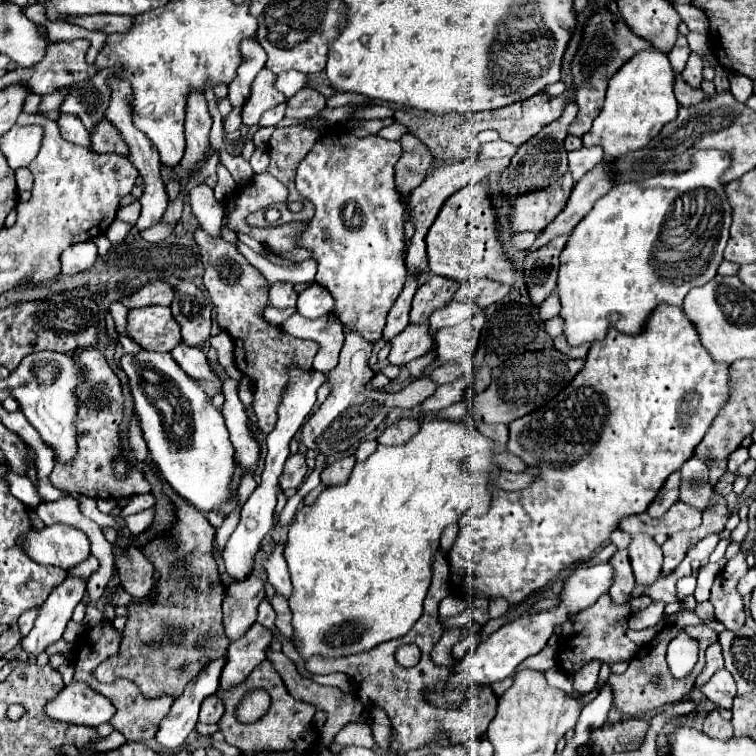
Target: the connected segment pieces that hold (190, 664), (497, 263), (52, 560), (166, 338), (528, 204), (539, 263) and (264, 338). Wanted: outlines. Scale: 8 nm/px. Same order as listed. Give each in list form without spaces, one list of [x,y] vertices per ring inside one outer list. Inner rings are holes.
[[[163,482],[163,490],[177,504],[177,522],[169,532],[157,536],[143,548],[143,554],[153,562],[155,570],[159,570],[161,574],[159,584],[149,594],[149,602],[129,606],[121,652],[99,664],[95,670],[99,682],[111,684],[119,678],[131,680],[133,684],[137,684],[145,698],[179,698],[189,680],[193,680],[209,662],[227,656],[229,646],[229,640],[221,632],[221,602],[225,596],[225,586],[219,582],[217,564],[211,554],[215,528],[197,508],[181,500],[181,496],[177,496],[177,492],[169,488],[169,484]],[[165,624],[183,628],[185,640],[179,646],[171,644],[165,638]],[[201,634],[211,634],[211,640],[203,648],[195,648],[193,642]],[[151,638],[161,638],[163,646],[159,650],[145,646],[145,640]]]
[[[477,182],[461,188],[443,204],[439,216],[427,232],[427,256],[429,268],[437,276],[451,278],[455,282],[475,282],[489,278],[501,284],[513,284],[515,272],[511,262],[503,256],[501,242],[495,232],[495,208],[485,192],[485,184]]]
[[[51,524],[41,530],[31,528],[23,536],[23,552],[41,566],[57,566],[69,572],[91,554],[89,538],[67,524]]]
[[[145,306],[129,310],[127,336],[145,350],[169,352],[181,340],[177,322],[167,306]]]
[[[565,174],[549,188],[517,196],[509,212],[511,232],[541,232],[565,208],[573,186],[573,178]]]
[[[569,234],[551,240],[545,248],[531,252],[523,262],[523,278],[527,286],[527,294],[533,306],[539,306],[557,286],[557,270],[559,270],[559,254],[565,248]]]
[[[195,228],[193,236],[199,246],[201,262],[205,266],[205,288],[211,296],[213,306],[217,308],[217,322],[233,338],[235,364],[253,382],[253,412],[257,416],[259,428],[269,434],[273,430],[273,424],[277,422],[277,404],[281,402],[281,388],[285,388],[289,364],[299,364],[301,368],[309,370],[319,344],[313,340],[293,338],[279,326],[271,326],[269,322],[265,322],[263,310],[267,308],[267,280],[237,252],[231,242],[225,242],[221,236],[213,238],[203,228]]]

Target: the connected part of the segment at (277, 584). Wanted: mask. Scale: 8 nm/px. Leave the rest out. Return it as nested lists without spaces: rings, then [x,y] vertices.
[[[277,542],[275,544],[275,550],[271,552],[271,556],[265,560],[265,572],[267,572],[267,578],[269,578],[269,584],[279,590],[283,596],[289,598],[289,592],[291,592],[291,582],[289,582],[289,570],[287,570],[287,562],[285,562],[285,556],[283,556],[283,550],[285,550],[285,544],[283,542]]]

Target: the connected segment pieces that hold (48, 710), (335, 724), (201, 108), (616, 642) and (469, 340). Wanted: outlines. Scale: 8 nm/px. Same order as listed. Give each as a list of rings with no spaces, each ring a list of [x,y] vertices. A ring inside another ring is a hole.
[[[73,680],[45,706],[45,714],[59,722],[99,726],[113,716],[113,704],[95,692],[87,682]]]
[[[271,648],[267,650],[267,660],[273,664],[273,668],[279,672],[279,676],[283,678],[283,682],[287,684],[287,690],[289,694],[293,694],[297,700],[305,700],[309,704],[313,704],[317,710],[323,710],[327,712],[327,724],[323,726],[323,732],[321,732],[321,738],[323,738],[323,744],[325,746],[331,746],[333,744],[333,738],[337,736],[337,732],[347,724],[347,722],[353,722],[353,720],[363,720],[365,718],[365,706],[357,700],[355,694],[343,694],[339,688],[327,688],[327,686],[319,686],[317,682],[313,680],[305,680],[299,676],[293,660],[289,660],[283,652],[273,652]]]
[[[193,92],[189,96],[187,104],[187,120],[185,120],[185,138],[187,148],[181,164],[185,164],[185,170],[189,172],[205,154],[209,148],[209,130],[211,130],[211,114],[207,110],[205,96],[201,92]]]
[[[605,594],[601,596],[593,606],[585,608],[583,612],[579,612],[573,622],[579,622],[583,624],[583,632],[575,634],[573,638],[565,640],[561,650],[559,650],[559,666],[573,674],[577,670],[581,670],[585,664],[589,662],[601,662],[601,664],[613,664],[613,662],[627,662],[635,656],[635,652],[639,650],[639,646],[635,642],[631,642],[627,636],[625,636],[625,630],[627,630],[627,618],[629,618],[629,604],[623,604],[623,606],[617,606],[611,602],[611,598]]]
[[[475,314],[467,322],[453,326],[453,328],[441,328],[435,332],[437,342],[436,365],[446,362],[456,362],[463,356],[471,356],[479,344],[481,328],[485,324],[485,314]]]

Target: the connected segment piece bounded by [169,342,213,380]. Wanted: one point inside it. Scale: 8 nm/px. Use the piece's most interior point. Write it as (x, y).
(190, 358)

